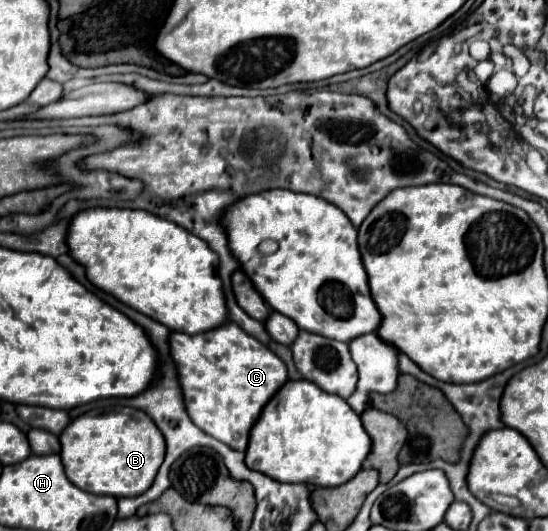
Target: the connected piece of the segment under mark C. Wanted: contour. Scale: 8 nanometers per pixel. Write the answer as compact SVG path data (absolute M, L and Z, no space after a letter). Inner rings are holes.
M233 321L201 335L171 333L171 357L179 369L183 399L191 421L237 451L247 449L249 431L263 407L289 381L285 363Z

